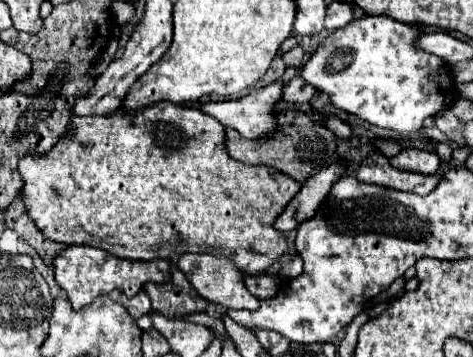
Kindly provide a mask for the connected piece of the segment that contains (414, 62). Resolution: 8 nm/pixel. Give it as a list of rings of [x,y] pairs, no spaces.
[[[365,16],[359,20],[351,20],[347,26],[331,32],[317,48],[317,52],[307,60],[303,68],[299,68],[299,76],[315,86],[321,92],[327,92],[337,108],[343,108],[375,126],[397,130],[407,136],[417,132],[423,126],[427,116],[437,116],[441,112],[441,94],[443,108],[447,108],[455,100],[455,88],[449,80],[447,64],[425,52],[415,50],[413,42],[421,36],[421,28],[413,24],[403,24],[391,20],[389,16]]]

